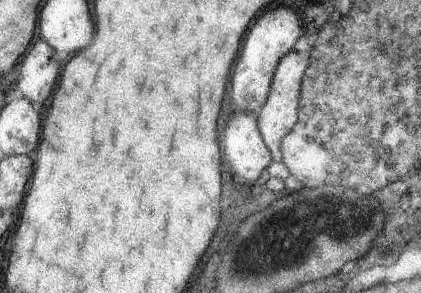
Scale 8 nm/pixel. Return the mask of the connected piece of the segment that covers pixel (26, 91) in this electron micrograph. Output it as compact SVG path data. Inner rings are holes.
M42 38L35 41L25 54L17 94L40 107L54 90L60 76L60 60L56 51Z

